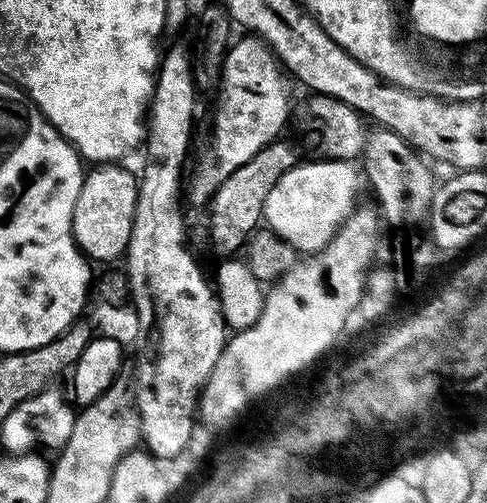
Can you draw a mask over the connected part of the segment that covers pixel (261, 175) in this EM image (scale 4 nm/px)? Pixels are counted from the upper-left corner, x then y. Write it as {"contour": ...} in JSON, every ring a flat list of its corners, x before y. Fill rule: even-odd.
{"contour":[[276,139,262,149,248,164,243,164,237,168,236,172,230,174,223,181,209,203,211,216,209,218,209,234,214,244,221,248,227,256,233,252,240,252,250,241,251,235,256,233,263,220,263,210,265,200,268,199,269,192,273,190,273,185,277,180,298,165,299,158,295,154,294,148,284,139]]}

